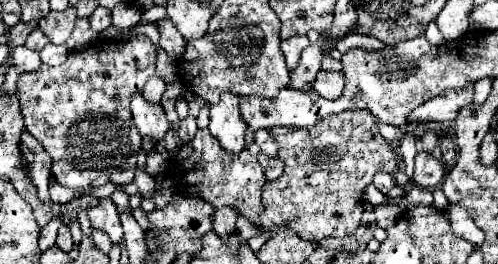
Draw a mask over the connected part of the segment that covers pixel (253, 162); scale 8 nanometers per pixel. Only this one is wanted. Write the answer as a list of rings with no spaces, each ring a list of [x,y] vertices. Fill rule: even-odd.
[[[198,129],[196,137],[192,139],[190,145],[192,145],[192,155],[186,159],[172,161],[166,169],[166,177],[176,187],[176,193],[200,197],[200,199],[212,203],[212,207],[224,207],[224,205],[236,207],[254,225],[258,225],[260,193],[262,193],[262,185],[266,181],[258,159],[254,155],[250,155],[248,151],[238,153],[238,155],[224,153],[208,129]]]

